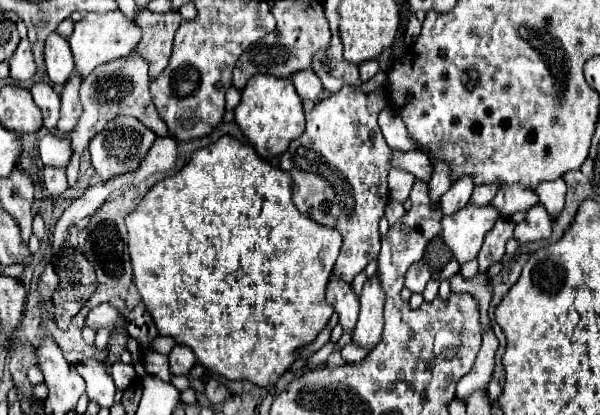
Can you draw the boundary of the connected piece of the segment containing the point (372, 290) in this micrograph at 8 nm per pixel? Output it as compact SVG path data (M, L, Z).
M373 276L365 282L361 292L361 312L355 326L353 342L359 346L373 348L379 342L383 332L383 288L379 276Z

